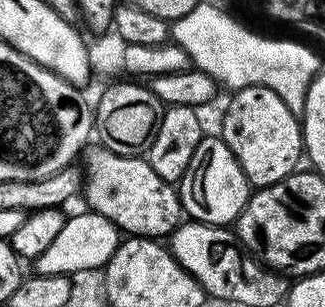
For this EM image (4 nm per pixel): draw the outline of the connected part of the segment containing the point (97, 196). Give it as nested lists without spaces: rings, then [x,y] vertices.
[[[95,146],[88,151],[88,170],[83,181],[82,196],[91,211],[108,218],[119,231],[133,236],[161,239],[181,224],[184,213],[177,189],[154,172],[145,157],[120,156]]]

